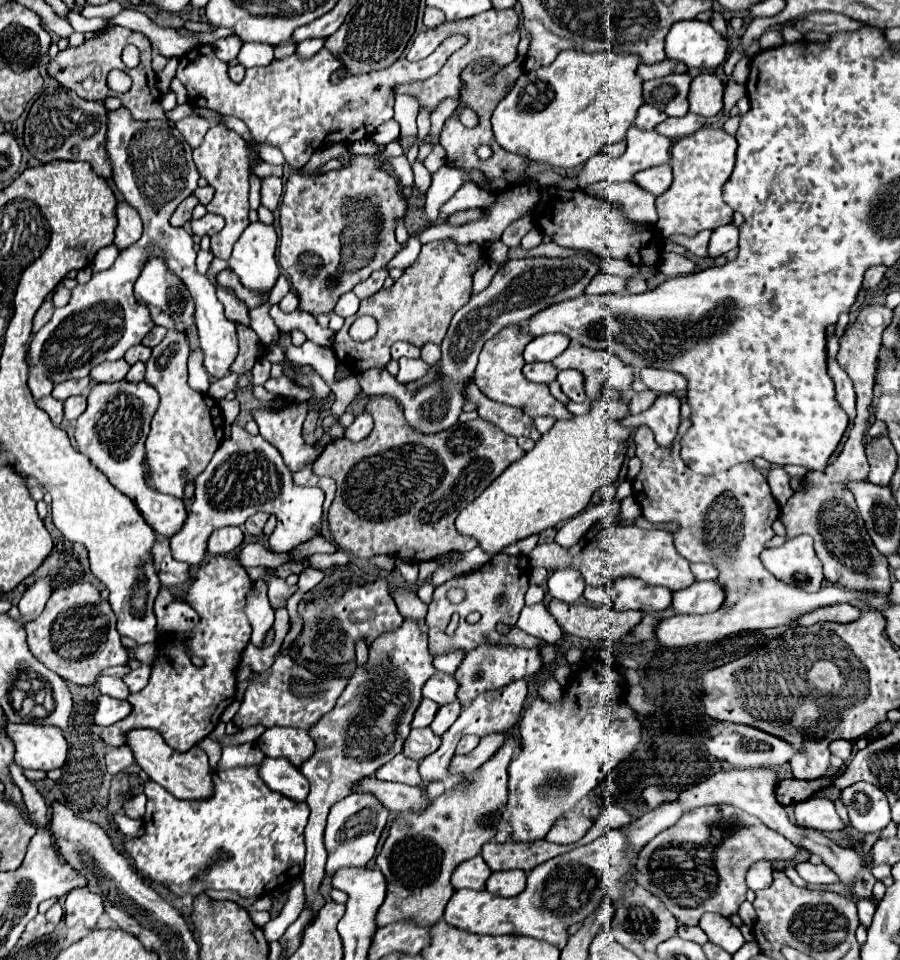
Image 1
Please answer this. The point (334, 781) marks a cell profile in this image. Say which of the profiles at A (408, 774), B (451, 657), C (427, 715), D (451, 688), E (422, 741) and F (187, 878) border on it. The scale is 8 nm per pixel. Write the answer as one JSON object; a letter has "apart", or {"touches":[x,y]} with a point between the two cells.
{"A":{"touches":[387,763]},"B":{"touches":[432,664]},"C":{"touches":[415,713]},"D":{"touches":[426,682]},"E":{"touches":[406,739]},"F":{"touches":[303,838]}}

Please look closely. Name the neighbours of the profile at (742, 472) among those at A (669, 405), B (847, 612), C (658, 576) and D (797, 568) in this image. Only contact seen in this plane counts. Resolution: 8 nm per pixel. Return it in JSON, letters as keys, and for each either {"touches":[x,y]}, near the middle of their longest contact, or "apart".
{"A":{"touches":[654,436]},"B":{"touches":[821,607]},"C":{"touches":[678,551]},"D":{"touches":[784,582]}}

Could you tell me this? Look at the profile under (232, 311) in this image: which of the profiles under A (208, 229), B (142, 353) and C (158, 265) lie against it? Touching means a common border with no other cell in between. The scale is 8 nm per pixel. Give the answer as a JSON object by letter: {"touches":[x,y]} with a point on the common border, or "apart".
{"A":"apart","B":"apart","C":"apart"}

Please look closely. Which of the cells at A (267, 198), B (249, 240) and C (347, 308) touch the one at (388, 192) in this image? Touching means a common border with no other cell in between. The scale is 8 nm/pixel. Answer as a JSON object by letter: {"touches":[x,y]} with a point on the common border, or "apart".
{"A":{"touches":[282,196]},"B":{"touches":[276,252]},"C":{"touches":[339,297]}}

